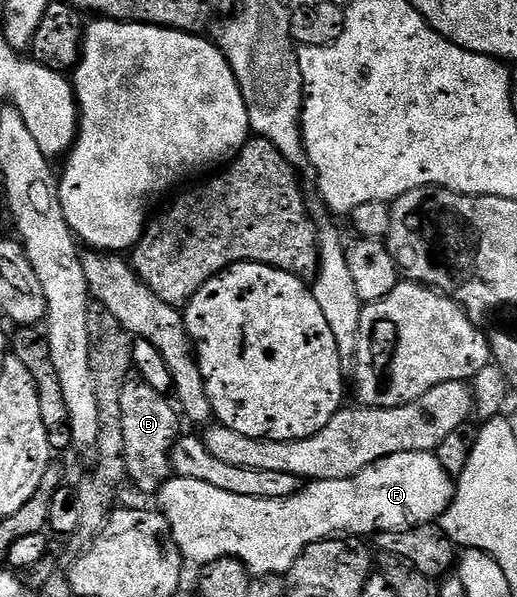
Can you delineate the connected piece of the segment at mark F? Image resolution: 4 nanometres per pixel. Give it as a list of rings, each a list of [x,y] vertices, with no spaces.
[[[414,450],[413,452],[397,452],[397,456],[385,456],[377,464],[373,464],[369,468],[365,468],[357,476],[346,478],[345,480],[325,480],[324,482],[313,482],[304,485],[299,493],[289,496],[288,498],[254,498],[253,496],[236,496],[234,492],[225,492],[221,488],[213,488],[213,484],[204,484],[201,480],[189,480],[188,478],[172,478],[163,485],[157,495],[158,509],[169,520],[169,528],[171,529],[171,539],[177,544],[177,548],[182,552],[184,559],[188,563],[199,562],[198,564],[206,564],[216,562],[222,558],[236,558],[238,562],[244,562],[247,569],[252,575],[262,576],[264,574],[277,574],[286,576],[293,568],[293,564],[305,552],[305,548],[309,548],[313,544],[323,542],[326,538],[336,536],[374,536],[384,534],[385,532],[393,532],[394,530],[411,530],[415,526],[434,523],[436,520],[442,519],[444,512],[451,507],[451,502],[455,499],[456,483],[453,481],[452,475],[439,462],[438,457],[434,453],[425,450]]]

